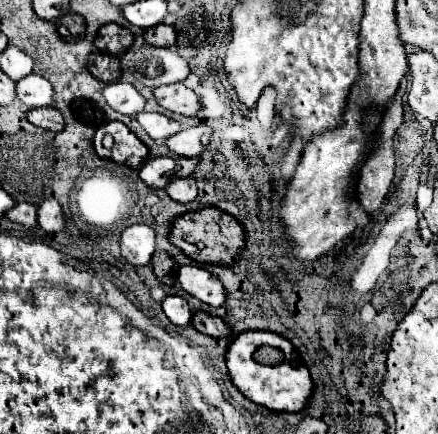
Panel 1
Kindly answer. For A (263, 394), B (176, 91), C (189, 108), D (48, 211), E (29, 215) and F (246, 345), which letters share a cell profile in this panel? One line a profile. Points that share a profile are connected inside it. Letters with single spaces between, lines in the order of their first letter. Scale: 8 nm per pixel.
A F
B C
D
E

